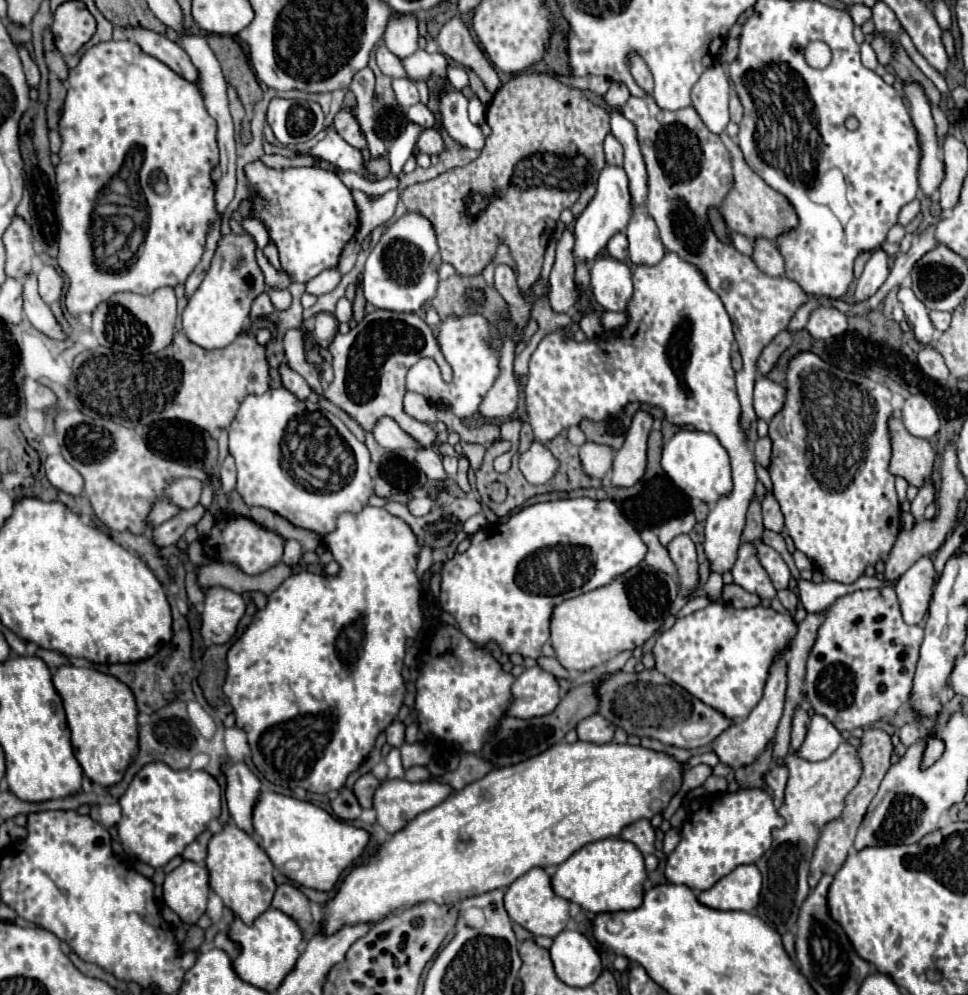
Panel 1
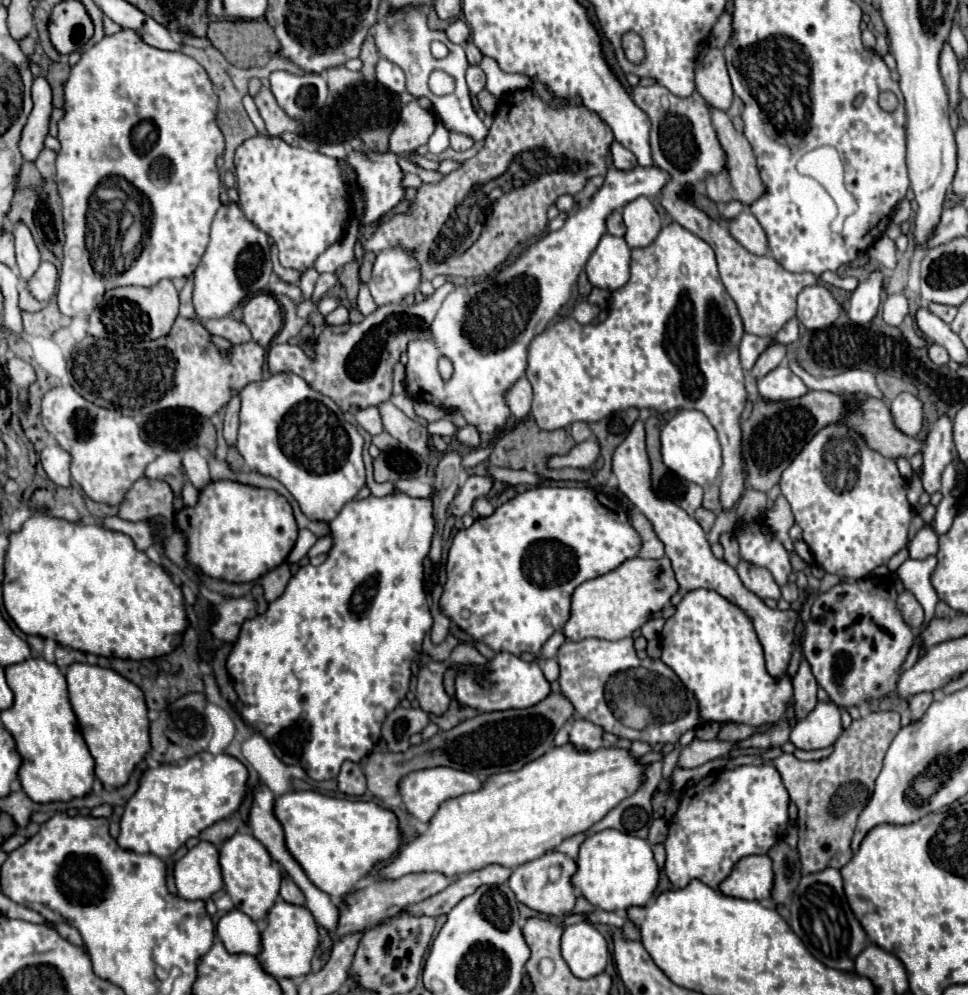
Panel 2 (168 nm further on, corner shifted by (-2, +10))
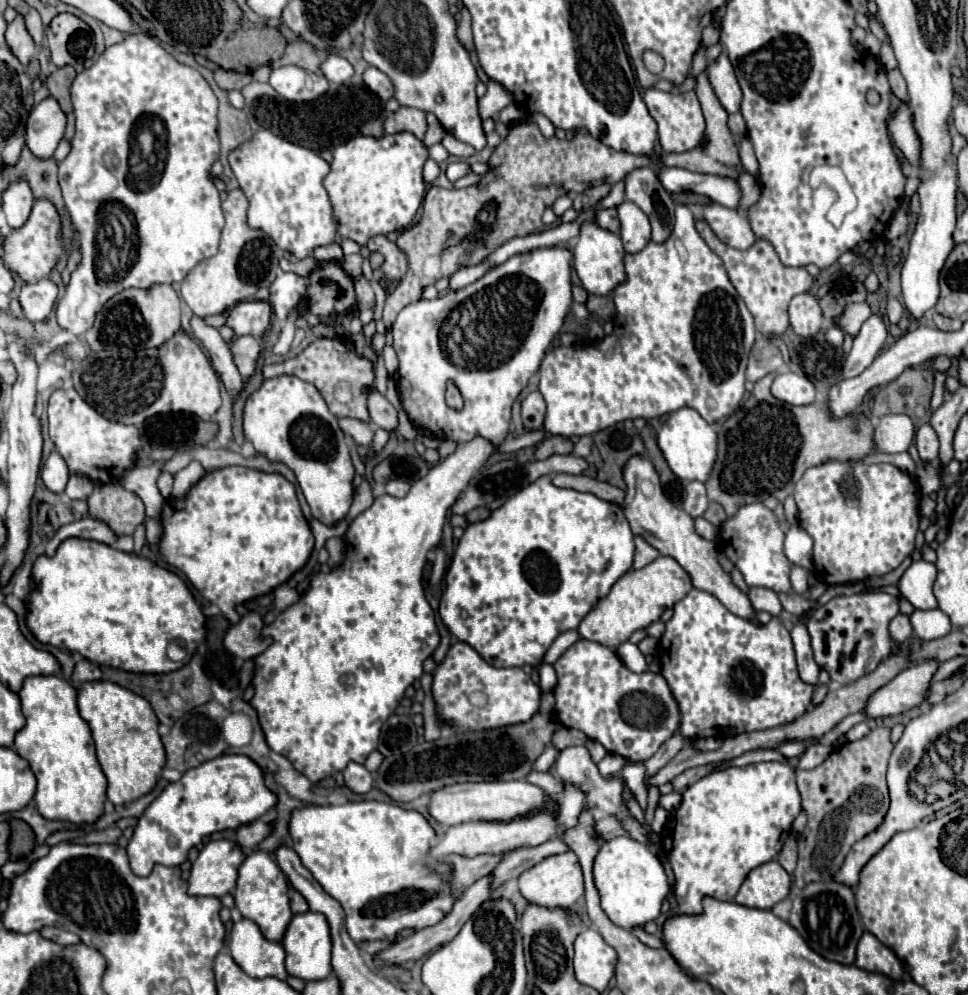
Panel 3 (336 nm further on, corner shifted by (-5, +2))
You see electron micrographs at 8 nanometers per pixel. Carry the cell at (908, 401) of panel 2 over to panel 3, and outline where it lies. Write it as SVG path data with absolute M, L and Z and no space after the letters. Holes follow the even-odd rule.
M889 414L877 420L873 432L873 444L877 452L907 452L909 444L913 442L915 428L909 416L903 414Z

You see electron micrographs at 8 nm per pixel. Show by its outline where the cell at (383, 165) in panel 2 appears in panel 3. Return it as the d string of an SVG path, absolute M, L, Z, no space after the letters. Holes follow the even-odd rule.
M397 132L397 134L383 134L381 138L373 136L355 136L345 144L333 148L331 170L323 180L323 186L329 192L329 200L333 206L333 216L337 220L337 236L341 240L355 240L359 246L365 246L369 238L377 234L391 234L403 228L409 228L413 216L417 214L423 196L425 196L425 182L423 182L423 164L429 158L425 144L411 132Z

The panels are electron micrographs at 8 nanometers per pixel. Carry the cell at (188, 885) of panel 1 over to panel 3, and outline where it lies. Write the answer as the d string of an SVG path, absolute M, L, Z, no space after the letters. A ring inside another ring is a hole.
M211 840L193 862L189 894L215 898L229 894L235 888L237 868L243 860L245 852L235 840Z

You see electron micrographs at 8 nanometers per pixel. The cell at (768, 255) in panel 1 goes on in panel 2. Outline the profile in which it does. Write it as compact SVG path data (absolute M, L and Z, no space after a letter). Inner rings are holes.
M742 210L740 216L734 222L728 222L730 234L752 254L756 256L764 256L768 254L770 246L768 246L768 236L764 232L764 228L760 226L760 222L752 216L750 210Z

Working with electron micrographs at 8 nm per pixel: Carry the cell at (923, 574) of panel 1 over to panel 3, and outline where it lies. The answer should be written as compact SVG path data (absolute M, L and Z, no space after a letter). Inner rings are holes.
M897 614L897 616L891 620L891 624L889 624L889 636L891 636L895 642L905 642L911 634L913 634L913 628L911 628L909 616Z

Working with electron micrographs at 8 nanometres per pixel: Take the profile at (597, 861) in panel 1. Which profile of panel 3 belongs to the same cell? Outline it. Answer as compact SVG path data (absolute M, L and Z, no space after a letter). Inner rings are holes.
M617 836L605 842L595 858L593 876L601 896L601 908L613 924L633 930L635 926L645 926L647 922L657 920L661 914L661 904L669 892L669 882L663 864L649 846L629 836Z

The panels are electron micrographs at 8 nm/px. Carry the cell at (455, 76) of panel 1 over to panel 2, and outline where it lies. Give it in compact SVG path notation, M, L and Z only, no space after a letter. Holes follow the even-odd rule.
M470 66L470 68L466 70L466 82L468 82L468 88L470 88L472 94L478 94L478 92L484 88L486 76L484 76L484 72L480 70L480 66Z

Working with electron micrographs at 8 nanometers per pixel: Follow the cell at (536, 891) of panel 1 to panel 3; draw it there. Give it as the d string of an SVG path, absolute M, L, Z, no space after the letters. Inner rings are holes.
M567 850L563 854L553 854L535 864L533 868L525 870L519 876L519 890L521 894L535 904L543 904L545 908L565 908L571 910L575 908L577 900L583 896L583 874L581 874L581 864L575 856L575 852Z

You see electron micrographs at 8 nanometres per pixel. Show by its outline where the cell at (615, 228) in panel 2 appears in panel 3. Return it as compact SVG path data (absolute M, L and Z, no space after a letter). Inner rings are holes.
M601 208L595 212L595 222L601 228L607 228L611 232L619 232L619 218L617 218L617 210L615 208Z

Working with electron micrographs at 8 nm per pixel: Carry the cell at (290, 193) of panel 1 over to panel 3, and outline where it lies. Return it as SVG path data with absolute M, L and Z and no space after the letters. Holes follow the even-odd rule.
M261 128L253 134L251 140L229 152L229 166L249 200L249 226L267 232L279 248L295 254L295 258L307 258L313 254L313 248L327 246L337 240L337 224L331 216L327 190L323 188L323 176L327 176L329 164L319 154Z

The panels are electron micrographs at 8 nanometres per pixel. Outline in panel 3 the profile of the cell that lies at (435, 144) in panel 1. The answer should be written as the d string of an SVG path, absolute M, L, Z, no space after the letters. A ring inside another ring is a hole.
M399 108L397 112L387 114L387 118L383 120L383 128L387 134L395 134L395 132L411 132L417 138L423 138L425 130L427 130L427 120L425 120L425 112L417 110L417 108Z

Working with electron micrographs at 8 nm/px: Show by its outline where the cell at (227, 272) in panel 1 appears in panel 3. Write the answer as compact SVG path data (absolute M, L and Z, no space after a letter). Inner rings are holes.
M235 188L227 192L221 208L225 214L225 228L221 232L217 254L199 262L181 282L181 296L199 318L223 314L239 300L251 300L261 286L269 286L275 280L279 268L279 260L273 252L273 240L265 232L247 224L249 200L243 190Z

